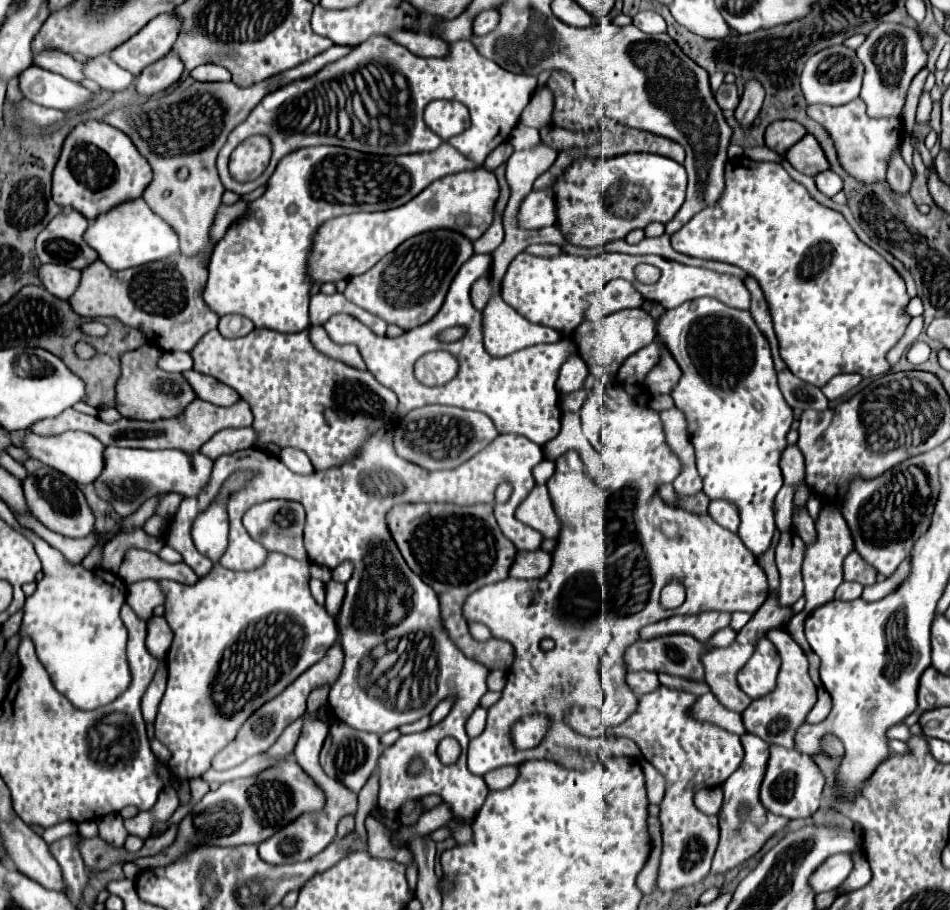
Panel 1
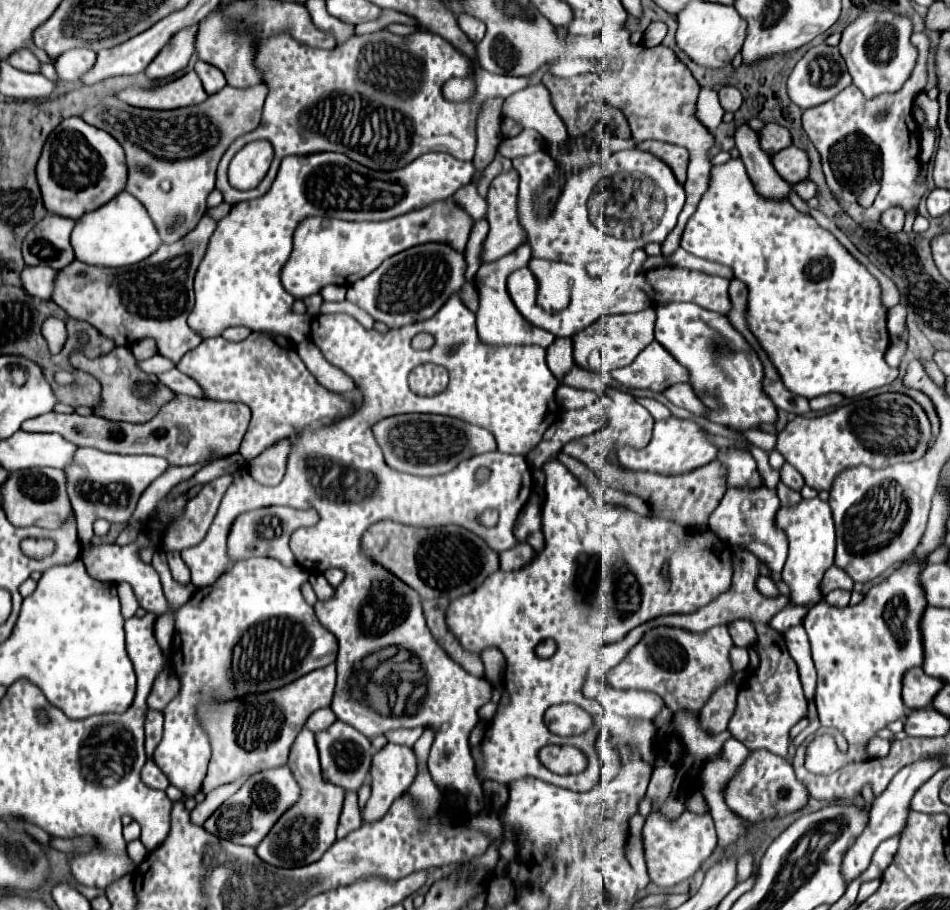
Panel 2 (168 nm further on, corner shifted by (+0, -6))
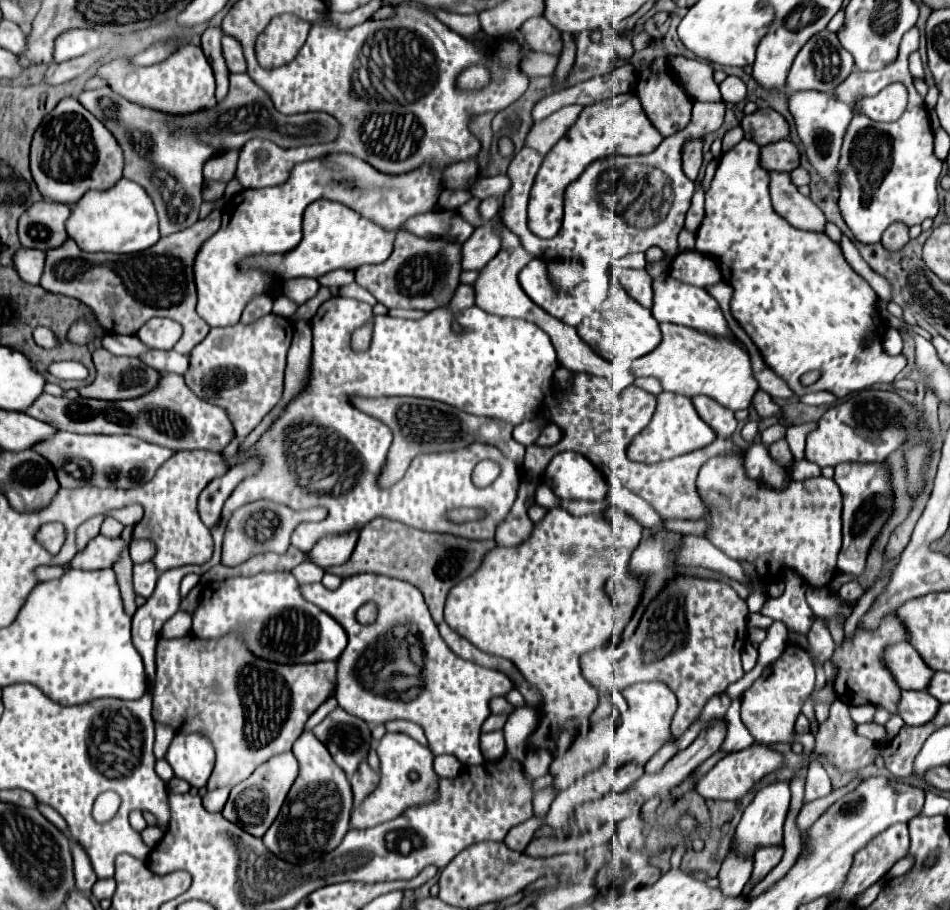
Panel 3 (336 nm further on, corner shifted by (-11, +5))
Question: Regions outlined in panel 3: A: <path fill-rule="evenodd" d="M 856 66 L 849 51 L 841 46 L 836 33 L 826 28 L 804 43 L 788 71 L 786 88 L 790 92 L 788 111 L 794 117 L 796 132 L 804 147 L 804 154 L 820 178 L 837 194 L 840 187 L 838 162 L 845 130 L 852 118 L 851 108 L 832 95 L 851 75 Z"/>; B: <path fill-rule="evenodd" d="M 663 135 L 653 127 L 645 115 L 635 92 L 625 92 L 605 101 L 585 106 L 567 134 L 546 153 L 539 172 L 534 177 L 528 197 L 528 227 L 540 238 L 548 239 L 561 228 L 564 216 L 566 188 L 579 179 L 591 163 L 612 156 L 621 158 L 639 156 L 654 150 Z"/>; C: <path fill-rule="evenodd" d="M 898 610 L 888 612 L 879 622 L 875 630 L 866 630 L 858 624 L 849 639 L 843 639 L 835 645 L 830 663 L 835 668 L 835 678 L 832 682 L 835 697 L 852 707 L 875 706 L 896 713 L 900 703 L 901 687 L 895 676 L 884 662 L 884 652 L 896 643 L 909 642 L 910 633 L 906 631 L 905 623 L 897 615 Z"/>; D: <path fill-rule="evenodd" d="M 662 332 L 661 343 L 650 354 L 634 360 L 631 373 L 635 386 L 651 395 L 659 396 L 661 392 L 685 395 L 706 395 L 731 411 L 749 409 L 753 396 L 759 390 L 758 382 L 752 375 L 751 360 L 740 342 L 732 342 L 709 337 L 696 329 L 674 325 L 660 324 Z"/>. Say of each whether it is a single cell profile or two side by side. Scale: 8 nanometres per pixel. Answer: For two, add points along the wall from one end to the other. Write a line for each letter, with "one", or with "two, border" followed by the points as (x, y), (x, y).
A: two, border (831, 92), (797, 90), (790, 93)
B: one
C: one
D: two, border (638, 378), (641, 376), (653, 376), (664, 390)

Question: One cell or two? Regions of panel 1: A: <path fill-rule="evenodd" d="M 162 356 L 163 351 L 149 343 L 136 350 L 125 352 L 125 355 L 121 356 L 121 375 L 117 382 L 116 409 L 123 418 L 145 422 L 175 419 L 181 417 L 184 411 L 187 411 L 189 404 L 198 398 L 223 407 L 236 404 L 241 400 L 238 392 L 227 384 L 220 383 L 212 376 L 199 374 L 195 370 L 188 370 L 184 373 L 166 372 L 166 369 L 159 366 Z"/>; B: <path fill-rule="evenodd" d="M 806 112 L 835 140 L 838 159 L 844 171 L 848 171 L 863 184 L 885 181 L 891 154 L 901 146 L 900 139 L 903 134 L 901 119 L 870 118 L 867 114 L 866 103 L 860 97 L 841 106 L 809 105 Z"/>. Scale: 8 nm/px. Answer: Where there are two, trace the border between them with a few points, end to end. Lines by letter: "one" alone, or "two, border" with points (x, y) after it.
A: two, border (183, 373), (191, 385), (198, 397)
B: one

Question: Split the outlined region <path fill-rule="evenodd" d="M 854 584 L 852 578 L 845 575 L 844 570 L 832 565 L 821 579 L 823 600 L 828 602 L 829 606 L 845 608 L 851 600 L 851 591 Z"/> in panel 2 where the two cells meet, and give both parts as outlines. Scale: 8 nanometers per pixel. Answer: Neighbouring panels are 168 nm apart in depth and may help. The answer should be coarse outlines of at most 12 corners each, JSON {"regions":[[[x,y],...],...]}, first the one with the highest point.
{"regions":[[[832,565],[821,579],[823,595],[836,589],[852,591],[852,578]],[[832,590],[823,595],[829,606],[845,608],[849,605],[851,591]]]}

